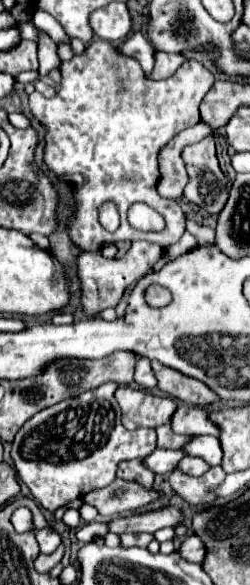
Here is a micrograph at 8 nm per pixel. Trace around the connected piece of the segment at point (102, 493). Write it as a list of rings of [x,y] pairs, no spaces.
[[[116,479],[116,483],[112,483],[112,487],[92,491],[92,493],[84,495],[82,501],[96,507],[98,515],[108,519],[116,513],[122,515],[124,511],[136,511],[138,507],[142,507],[158,497],[160,497],[160,493],[154,489],[144,489],[138,483]]]

